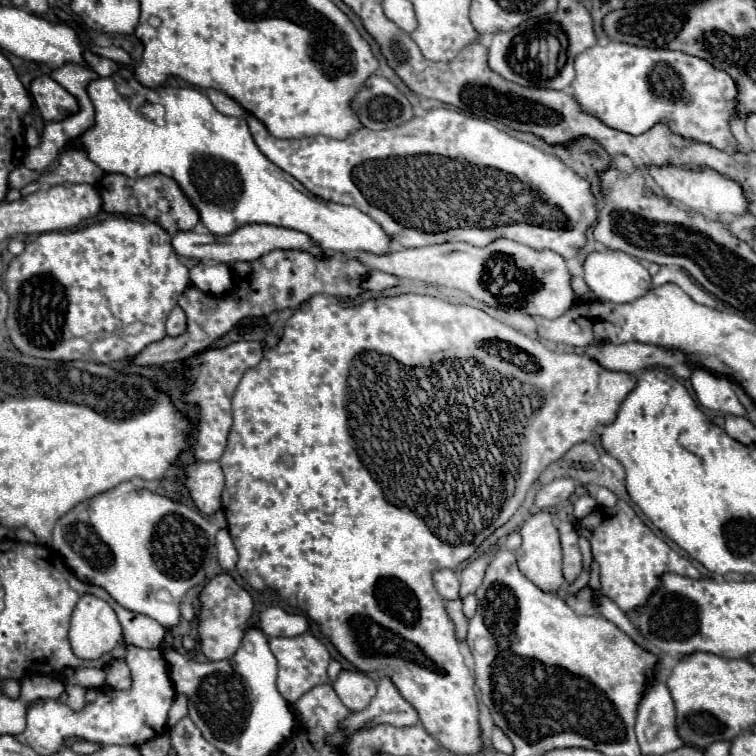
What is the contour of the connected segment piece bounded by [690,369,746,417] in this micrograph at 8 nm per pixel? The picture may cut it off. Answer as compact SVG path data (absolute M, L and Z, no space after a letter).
M694 369L690 375L690 381L692 381L692 387L702 407L712 409L712 411L730 413L730 415L742 415L742 417L746 415L728 379L708 373L706 369Z

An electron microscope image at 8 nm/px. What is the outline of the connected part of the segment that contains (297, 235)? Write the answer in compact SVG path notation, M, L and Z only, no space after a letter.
M250 223L250 225L240 225L234 233L230 235L212 235L212 233L196 233L196 231L180 231L172 237L172 247L178 255L190 257L190 259L200 259L200 261L216 261L216 263L236 263L236 261L254 261L262 257L264 253L270 253L274 249L308 249L312 255L320 255L322 249L312 243L312 239L300 231L286 229L286 227L276 227L276 225L262 225L262 223Z

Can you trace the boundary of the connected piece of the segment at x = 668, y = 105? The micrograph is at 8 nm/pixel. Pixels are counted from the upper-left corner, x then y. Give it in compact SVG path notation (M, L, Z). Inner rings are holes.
M620 41L594 45L576 57L576 79L572 81L572 95L580 101L582 109L596 113L596 117L600 117L606 125L612 125L624 133L644 133L656 121L668 121L676 133L684 133L684 137L696 137L696 141L716 145L716 149L726 149L726 143L734 141L728 129L728 121L736 105L736 85L732 77L708 61L682 51L650 49Z

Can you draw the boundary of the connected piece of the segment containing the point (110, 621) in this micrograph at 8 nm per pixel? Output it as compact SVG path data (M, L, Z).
M84 595L70 619L70 645L74 654L84 660L98 659L109 652L109 643L124 644L114 609L94 595Z

